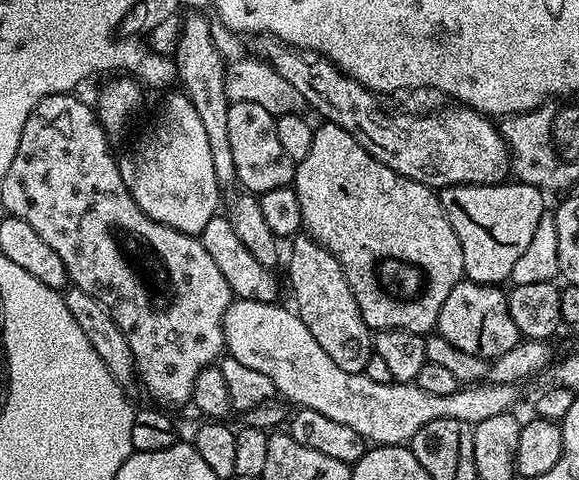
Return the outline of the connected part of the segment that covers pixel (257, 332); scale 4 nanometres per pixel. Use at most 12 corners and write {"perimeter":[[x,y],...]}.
{"perimeter":[[232,301],[226,353],[288,403],[397,446],[489,420],[516,387],[433,396],[337,368],[294,309]]}

